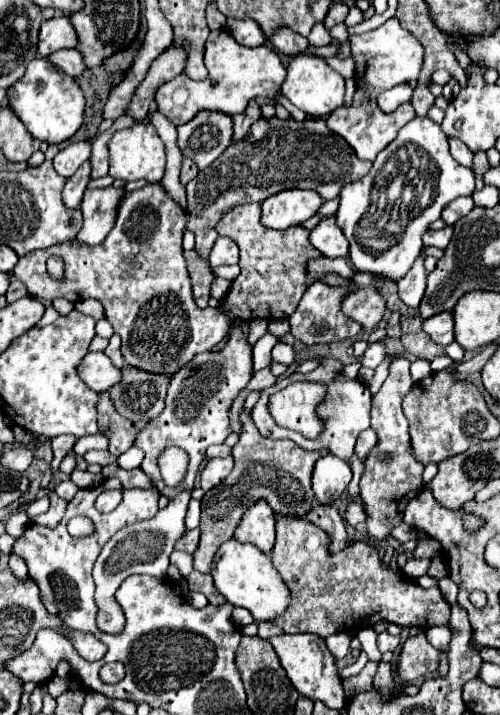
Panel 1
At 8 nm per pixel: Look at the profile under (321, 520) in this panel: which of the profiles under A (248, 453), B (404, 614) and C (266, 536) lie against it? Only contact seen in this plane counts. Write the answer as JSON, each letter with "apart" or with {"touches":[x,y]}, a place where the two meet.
{"A":{"touches":[309,510]},"B":{"touches":[327,533]},"C":"apart"}

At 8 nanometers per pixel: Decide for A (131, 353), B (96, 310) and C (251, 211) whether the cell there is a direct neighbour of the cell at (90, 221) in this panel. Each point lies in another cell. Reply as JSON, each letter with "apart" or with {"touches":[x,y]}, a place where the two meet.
{"A":{"touches":[110,231]},"B":"apart","C":"apart"}

